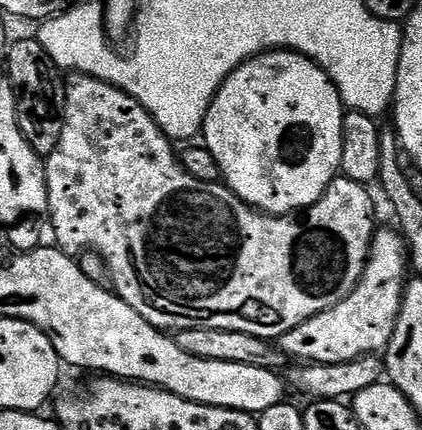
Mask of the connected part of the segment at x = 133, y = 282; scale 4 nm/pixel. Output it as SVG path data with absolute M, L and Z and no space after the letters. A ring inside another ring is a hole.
M71 73L64 82L66 88L66 115L64 116L64 132L60 136L60 144L50 154L45 155L46 183L48 184L48 204L50 205L50 225L53 241L57 249L65 254L78 256L81 250L95 250L106 261L106 270L110 273L112 289L118 297L124 299L129 306L136 308L148 324L163 332L177 332L192 328L212 328L224 332L244 332L248 336L256 336L267 340L283 338L300 324L312 320L325 310L331 310L340 304L356 288L366 271L366 262L370 259L370 245L376 233L374 226L374 198L363 183L345 176L339 176L330 183L330 187L316 200L316 204L293 216L275 216L264 214L246 202L240 201L230 187L222 182L201 182L196 176L184 169L179 155L174 154L175 143L152 120L152 116L128 92L116 88L99 78L87 74Z

